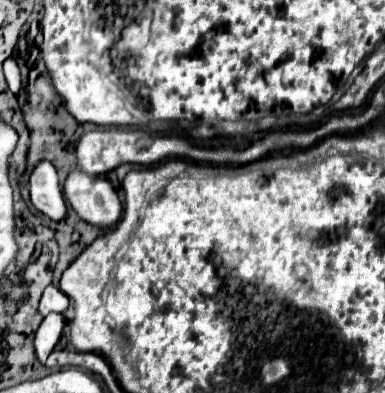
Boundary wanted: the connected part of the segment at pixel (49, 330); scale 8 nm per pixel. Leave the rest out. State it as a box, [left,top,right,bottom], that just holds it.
[34,314,64,364]

